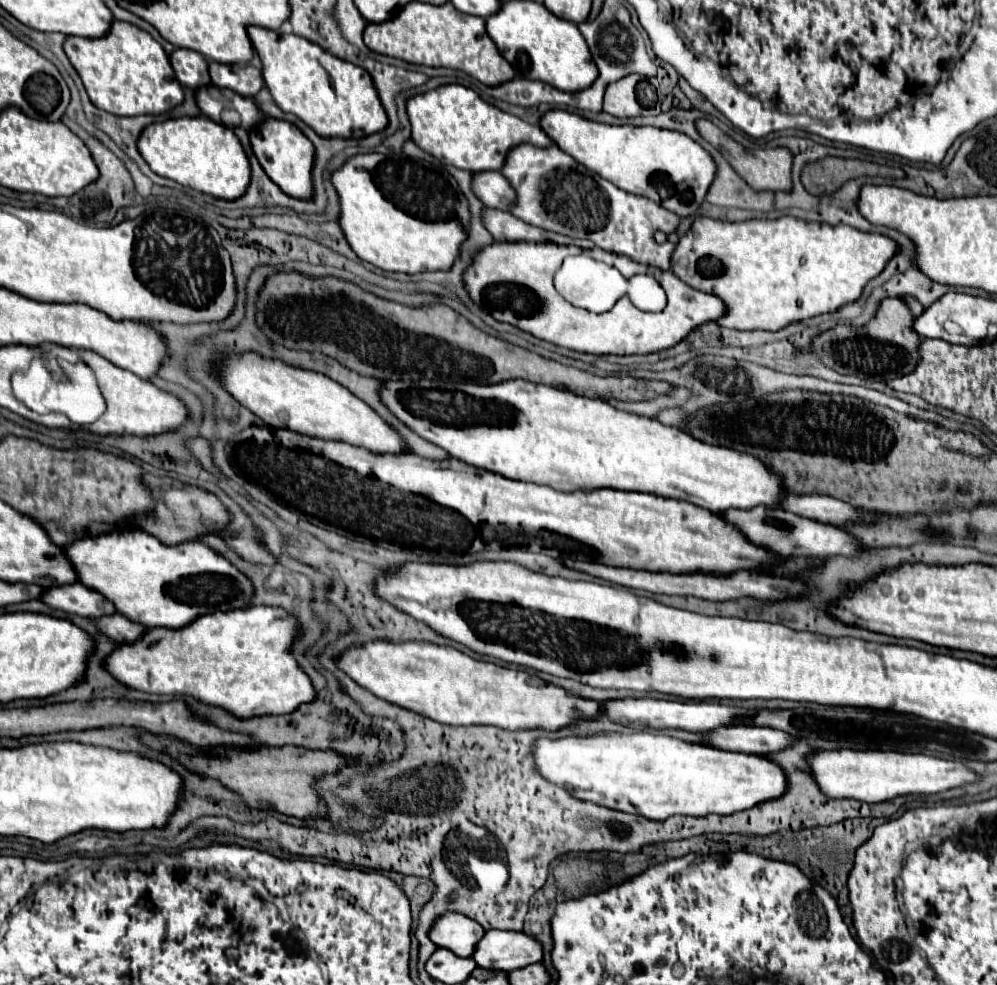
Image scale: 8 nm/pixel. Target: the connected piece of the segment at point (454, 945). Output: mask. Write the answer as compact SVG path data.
M445 913L435 921L429 937L435 945L453 951L459 957L473 955L477 941L485 935L485 929L461 913Z

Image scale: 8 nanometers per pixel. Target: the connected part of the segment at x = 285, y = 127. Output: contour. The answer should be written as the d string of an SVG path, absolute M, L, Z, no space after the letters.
M273 119L265 121L261 129L255 129L255 133L249 133L249 141L253 145L253 153L261 167L265 169L267 177L287 195L309 199L311 195L311 169L313 169L313 143L289 121Z

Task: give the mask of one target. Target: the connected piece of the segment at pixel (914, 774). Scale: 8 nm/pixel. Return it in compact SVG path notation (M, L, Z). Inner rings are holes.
M821 749L807 755L807 767L817 787L833 799L857 799L865 803L889 801L899 795L939 793L963 783L973 783L977 775L959 761L947 761L925 753L901 753L883 749Z

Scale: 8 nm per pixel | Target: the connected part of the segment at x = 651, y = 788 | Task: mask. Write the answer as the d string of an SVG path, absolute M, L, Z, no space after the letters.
M613 731L595 733L589 737L561 737L549 739L539 737L533 743L533 761L535 769L553 785L561 785L569 795L591 801L609 809L641 815L653 821L665 821L671 815L695 815L703 817L709 813L729 815L735 811L749 809L761 801L775 799L785 791L785 777L779 765L771 763L761 755L747 755L735 751L719 751L709 745L687 743L667 735L651 735L651 733L633 733L621 735Z

